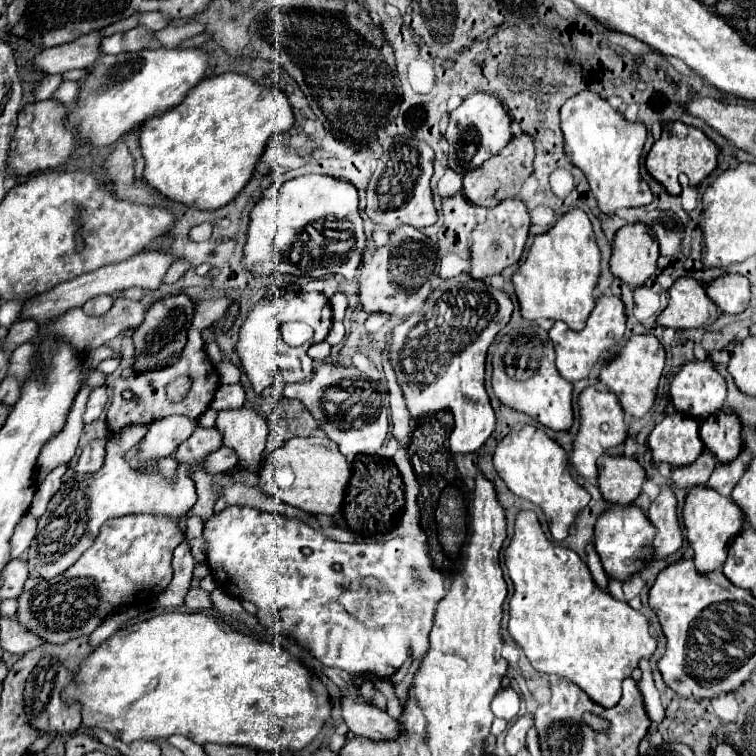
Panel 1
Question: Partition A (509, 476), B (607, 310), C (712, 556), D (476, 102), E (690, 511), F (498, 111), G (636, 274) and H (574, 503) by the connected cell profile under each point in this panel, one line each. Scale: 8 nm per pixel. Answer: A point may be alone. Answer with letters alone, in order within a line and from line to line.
A H
B
C E
D F
G

